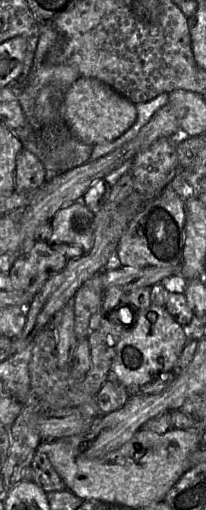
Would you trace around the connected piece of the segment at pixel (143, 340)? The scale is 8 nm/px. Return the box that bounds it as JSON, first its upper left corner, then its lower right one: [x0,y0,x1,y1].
[111,305,188,388]

